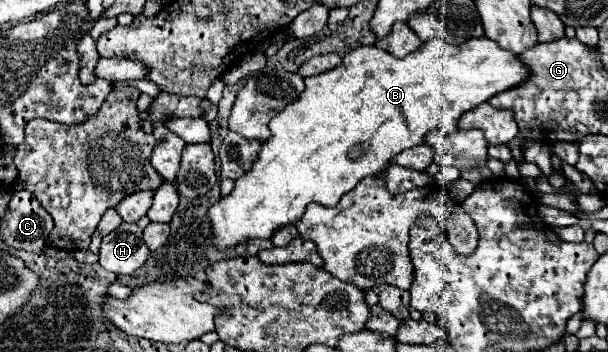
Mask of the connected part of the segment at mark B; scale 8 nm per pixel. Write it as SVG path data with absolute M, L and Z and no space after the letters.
M487 37L469 39L461 45L431 39L403 59L397 59L375 45L349 51L339 67L307 77L307 87L299 99L289 103L269 121L271 137L261 145L247 175L241 175L235 181L233 191L207 209L211 243L219 251L227 251L249 239L273 239L277 229L297 223L309 203L335 207L361 179L379 175L395 155L409 147L423 145L429 131L441 127L449 127L449 133L457 131L459 117L465 111L489 101L495 93L507 91L511 85L519 85L525 77L527 69L517 55L501 49Z

